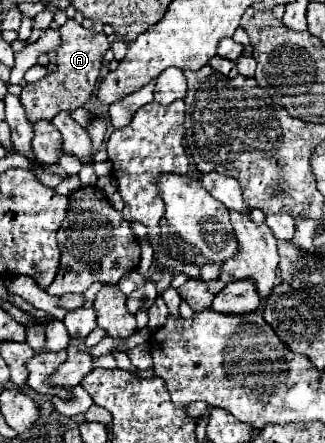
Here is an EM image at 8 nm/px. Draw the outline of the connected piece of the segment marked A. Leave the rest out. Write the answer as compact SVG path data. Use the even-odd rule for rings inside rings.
M72 18L64 26L60 26L60 34L62 34L62 44L56 52L58 70L48 74L46 78L34 82L34 84L28 84L20 94L20 102L22 102L22 108L24 108L30 124L34 124L38 120L50 122L60 112L70 112L74 108L84 106L90 100L94 86L98 82L104 52L110 48L108 38L104 34L96 34L94 30L86 30Z

